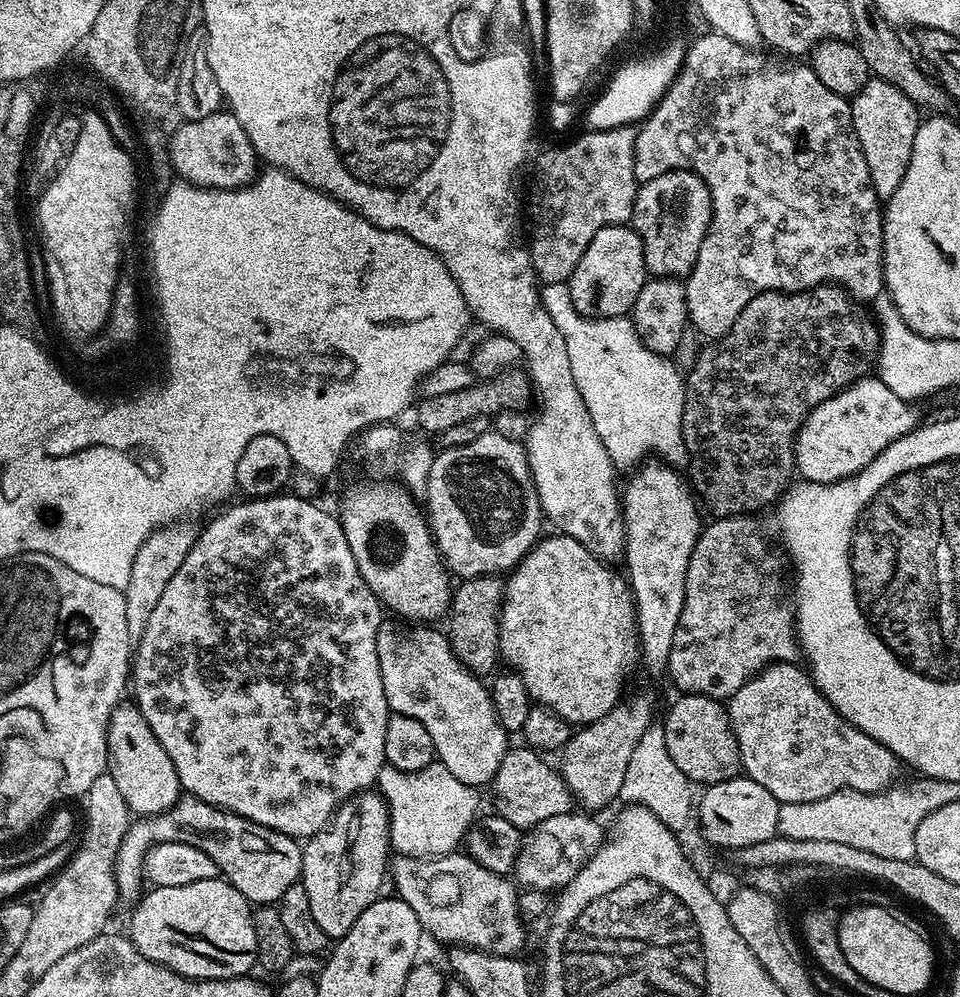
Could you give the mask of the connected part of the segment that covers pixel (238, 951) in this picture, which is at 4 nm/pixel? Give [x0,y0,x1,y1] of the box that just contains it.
[126,878,258,980]

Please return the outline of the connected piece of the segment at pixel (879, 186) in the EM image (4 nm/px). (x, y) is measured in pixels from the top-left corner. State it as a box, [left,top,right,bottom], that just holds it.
[850,78,922,202]

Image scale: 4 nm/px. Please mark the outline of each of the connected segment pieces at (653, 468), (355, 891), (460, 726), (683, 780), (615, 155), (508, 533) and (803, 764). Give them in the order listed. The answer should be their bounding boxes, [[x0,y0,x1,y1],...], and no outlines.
[[622,460,702,677],[300,790,392,938],[375,623,510,788],[619,724,694,832],[526,126,638,285],[426,430,541,580],[727,662,896,804]]

